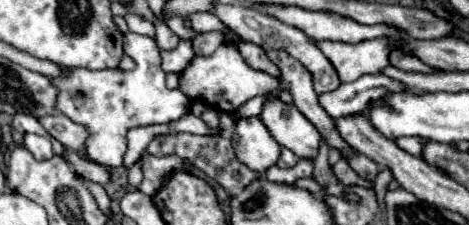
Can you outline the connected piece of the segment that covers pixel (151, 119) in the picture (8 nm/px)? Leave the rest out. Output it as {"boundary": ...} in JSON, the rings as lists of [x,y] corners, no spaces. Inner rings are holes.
{"boundary":[[[126,33],[123,38],[126,55],[136,61],[136,69],[122,71],[90,71],[90,69],[68,69],[62,67],[58,77],[50,77],[50,83],[58,89],[56,109],[70,121],[84,125],[88,131],[86,153],[102,167],[120,167],[122,157],[128,149],[126,133],[132,127],[146,127],[156,123],[172,123],[190,113],[192,101],[180,89],[168,89],[164,83],[160,49],[152,37]]]}

